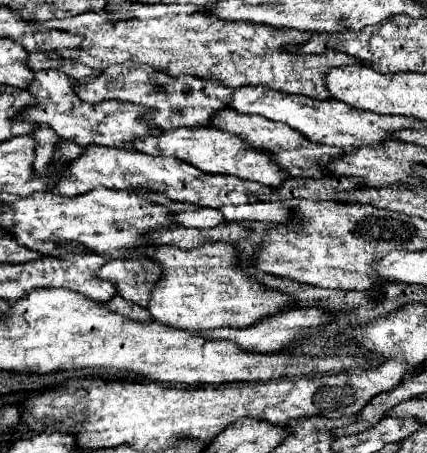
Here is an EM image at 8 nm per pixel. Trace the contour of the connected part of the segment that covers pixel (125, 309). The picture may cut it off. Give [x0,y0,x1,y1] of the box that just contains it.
[103,295,153,323]

